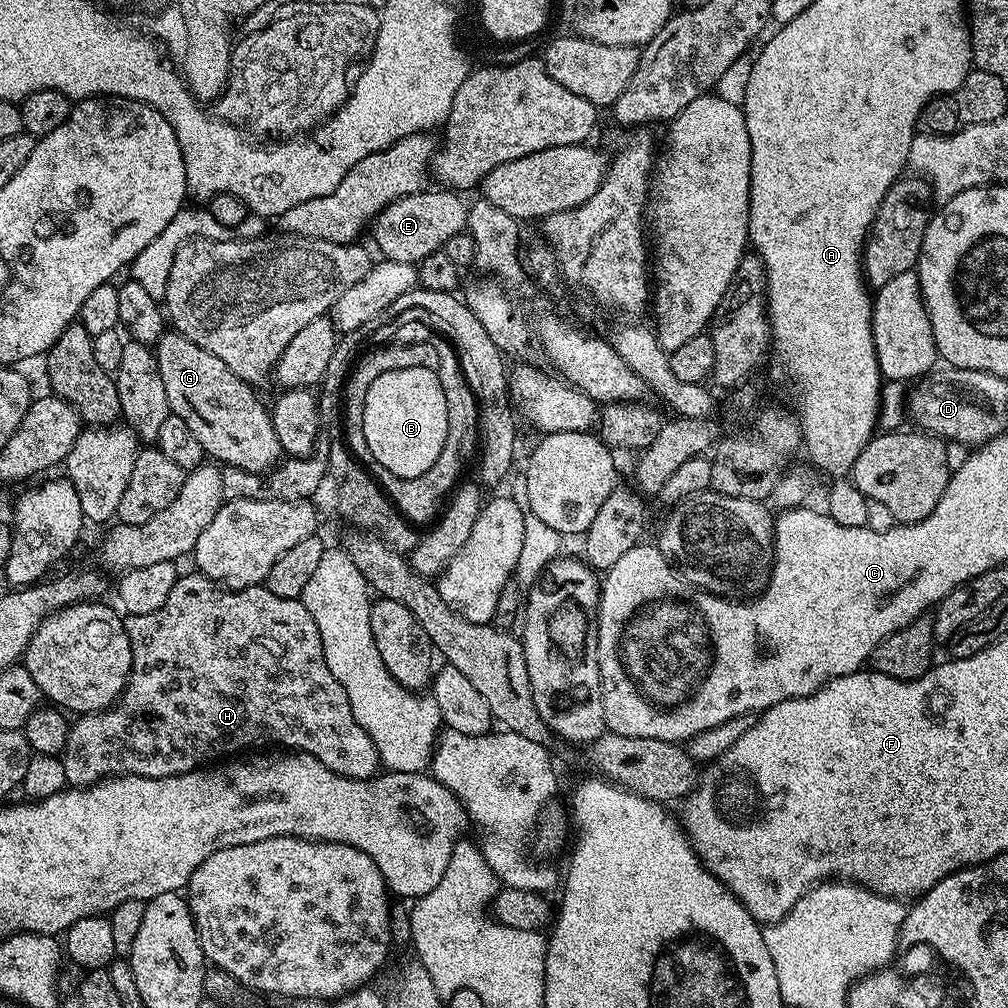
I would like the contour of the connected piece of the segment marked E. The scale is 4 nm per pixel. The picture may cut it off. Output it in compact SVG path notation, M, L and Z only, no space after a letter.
M421 190L386 206L374 221L376 244L380 247L379 255L386 260L419 265L430 254L441 251L454 234L465 231L468 227L469 205L456 190L428 192Z

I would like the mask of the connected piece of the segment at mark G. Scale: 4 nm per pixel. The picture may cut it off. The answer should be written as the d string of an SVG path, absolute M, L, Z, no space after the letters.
M175 330L165 331L156 341L154 351L169 413L190 426L198 442L202 442L202 450L213 461L221 460L216 462L229 468L263 473L281 459L271 411L256 397L257 389L238 378L222 358L214 358L210 350L202 350L202 346Z

